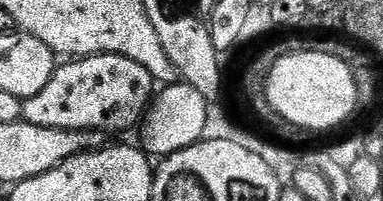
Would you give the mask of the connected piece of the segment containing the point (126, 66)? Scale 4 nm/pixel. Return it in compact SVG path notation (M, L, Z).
M86 55L61 62L46 89L24 100L23 122L67 131L128 131L144 118L153 98L152 75L138 61L121 55Z

